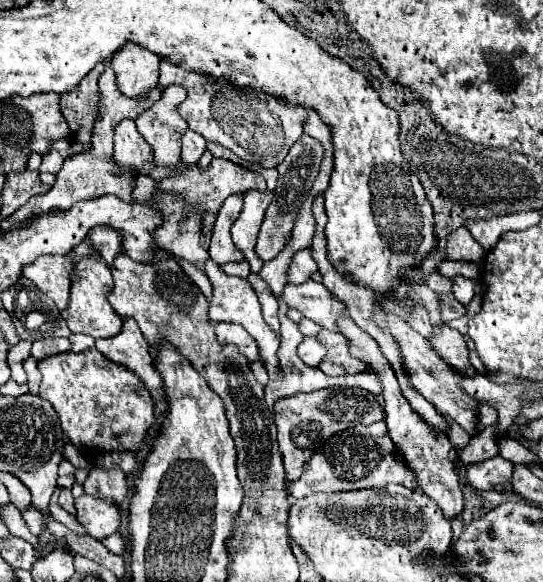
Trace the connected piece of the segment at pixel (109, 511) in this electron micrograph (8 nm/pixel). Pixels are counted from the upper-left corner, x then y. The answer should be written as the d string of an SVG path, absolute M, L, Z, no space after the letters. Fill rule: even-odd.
M81 495L79 499L75 499L75 509L77 509L77 521L93 539L101 541L117 533L119 509L113 503L107 503L91 495Z

